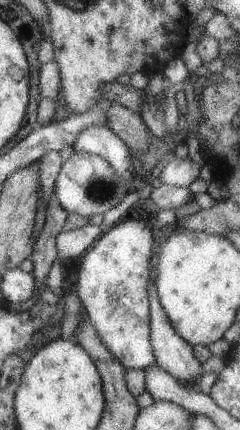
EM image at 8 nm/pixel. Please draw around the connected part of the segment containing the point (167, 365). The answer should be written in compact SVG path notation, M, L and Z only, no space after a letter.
M154 239L154 248L152 249L152 255L150 258L150 281L147 285L148 301L149 301L149 314L150 314L150 345L152 348L153 356L155 357L155 364L164 371L167 371L177 382L185 383L185 381L197 380L203 373L201 369L201 363L195 358L190 343L184 341L173 330L171 323L167 320L159 299L157 291L154 285L154 262L157 260L158 255L158 243Z

